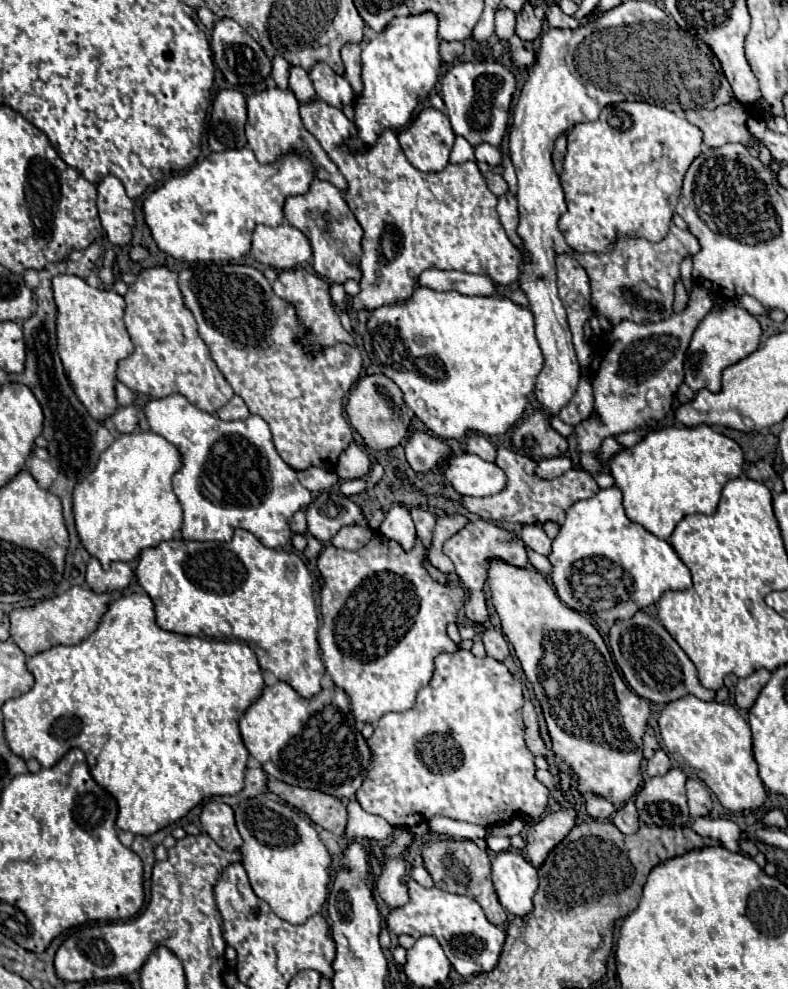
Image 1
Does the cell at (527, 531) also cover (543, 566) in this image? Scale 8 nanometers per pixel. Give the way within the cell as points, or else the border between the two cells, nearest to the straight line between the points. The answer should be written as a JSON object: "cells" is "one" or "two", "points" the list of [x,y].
{"cells":"two","points":[[527,549],[532,549],[534,552],[537,552],[542,556],[548,557]]}

